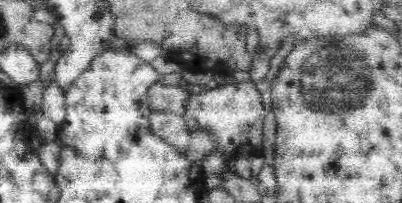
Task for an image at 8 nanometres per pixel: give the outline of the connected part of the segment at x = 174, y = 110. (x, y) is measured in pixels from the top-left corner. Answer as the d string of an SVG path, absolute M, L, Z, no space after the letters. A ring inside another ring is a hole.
M158 81L150 88L149 102L152 112L185 116L190 111L193 94L182 82L162 85Z

